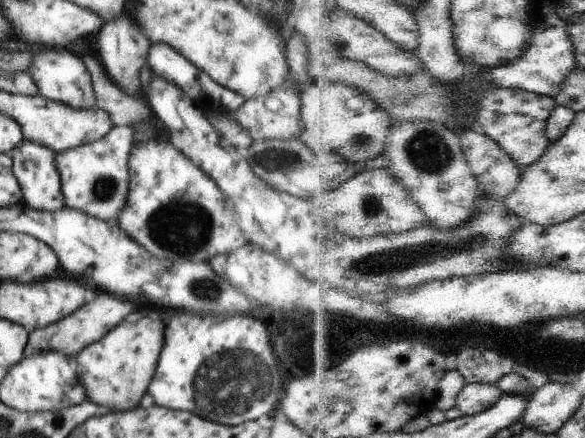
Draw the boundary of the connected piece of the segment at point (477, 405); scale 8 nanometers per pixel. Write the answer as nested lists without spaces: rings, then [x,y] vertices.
[[[467,384],[460,394],[457,407],[466,416],[480,415],[496,407],[504,396],[505,393],[498,384]]]

